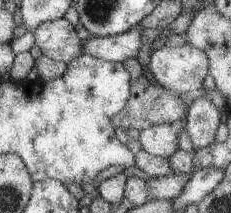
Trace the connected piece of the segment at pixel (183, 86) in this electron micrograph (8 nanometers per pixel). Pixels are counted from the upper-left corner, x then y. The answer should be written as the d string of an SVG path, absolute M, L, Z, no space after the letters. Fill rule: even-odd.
M189 44L162 46L150 52L149 70L156 82L178 96L203 88L208 74L208 56Z

